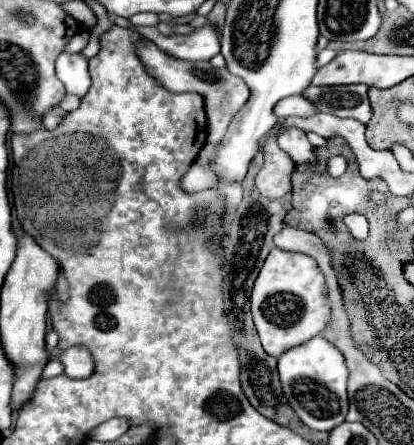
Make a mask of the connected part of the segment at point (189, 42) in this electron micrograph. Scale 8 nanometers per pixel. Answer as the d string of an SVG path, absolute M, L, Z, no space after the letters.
M120 16L114 18L114 24L122 28L130 28L138 34L144 34L144 38L152 40L158 48L162 48L164 52L180 60L210 60L212 56L220 52L220 34L212 22L196 28L194 32L186 36L180 36L180 34L164 36L152 26L134 26L126 18Z

